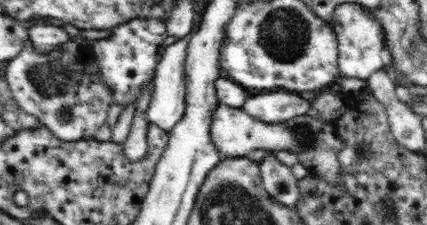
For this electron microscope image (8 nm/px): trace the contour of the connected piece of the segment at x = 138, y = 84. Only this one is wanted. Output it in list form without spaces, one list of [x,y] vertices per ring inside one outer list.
[[[135,18],[111,28],[108,37],[91,42],[95,64],[103,82],[109,84],[113,103],[125,108],[130,102],[136,101],[142,87],[154,79],[154,69],[160,60],[163,47],[160,43],[167,37],[165,20],[157,18]]]

